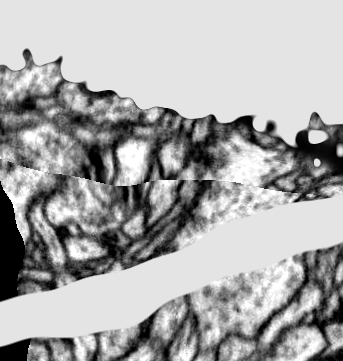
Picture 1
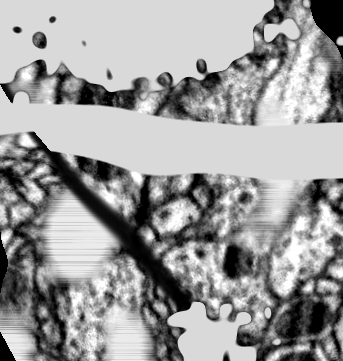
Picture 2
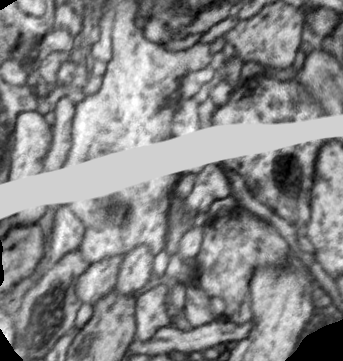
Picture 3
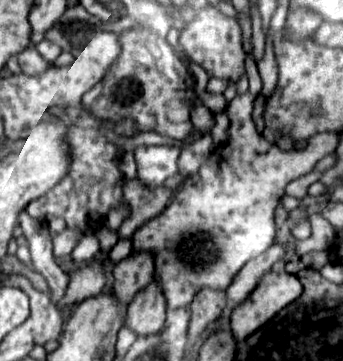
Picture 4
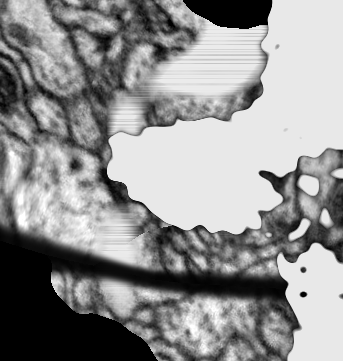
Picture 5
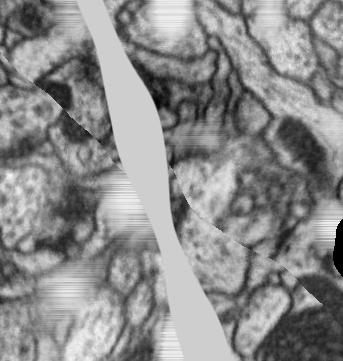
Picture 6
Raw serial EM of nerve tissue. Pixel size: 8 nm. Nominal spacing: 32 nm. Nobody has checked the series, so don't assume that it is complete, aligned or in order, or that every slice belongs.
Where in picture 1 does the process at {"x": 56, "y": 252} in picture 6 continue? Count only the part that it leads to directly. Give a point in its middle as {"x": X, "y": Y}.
{"x": 84, "y": 250}

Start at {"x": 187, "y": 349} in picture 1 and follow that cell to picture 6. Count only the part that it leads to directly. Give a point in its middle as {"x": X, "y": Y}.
{"x": 140, "y": 303}

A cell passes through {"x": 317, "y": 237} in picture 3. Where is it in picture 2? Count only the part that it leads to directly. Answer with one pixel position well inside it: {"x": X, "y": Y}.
{"x": 317, "y": 234}

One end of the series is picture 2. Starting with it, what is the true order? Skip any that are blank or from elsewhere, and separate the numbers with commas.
2, 4, 3, 1, 5, 6

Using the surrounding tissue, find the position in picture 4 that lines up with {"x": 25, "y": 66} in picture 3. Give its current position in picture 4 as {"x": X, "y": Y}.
{"x": 336, "y": 260}

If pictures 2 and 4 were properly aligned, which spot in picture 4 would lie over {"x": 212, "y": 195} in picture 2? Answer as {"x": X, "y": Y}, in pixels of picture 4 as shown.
{"x": 120, "y": 158}

